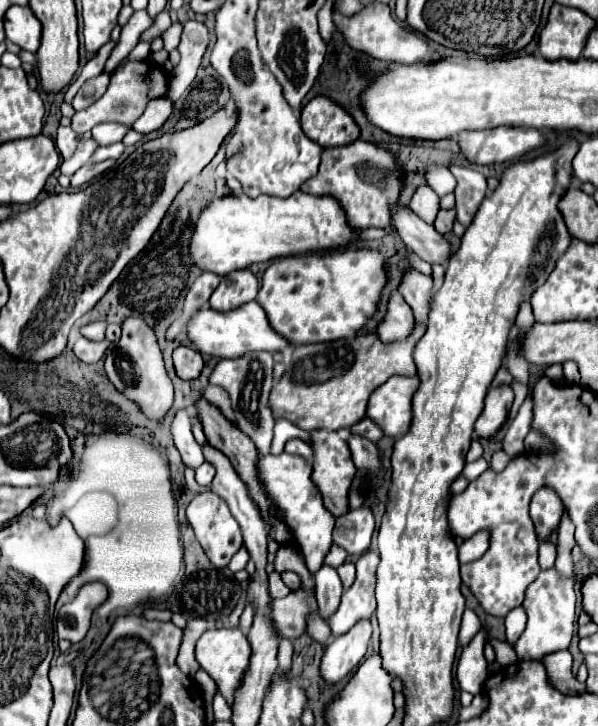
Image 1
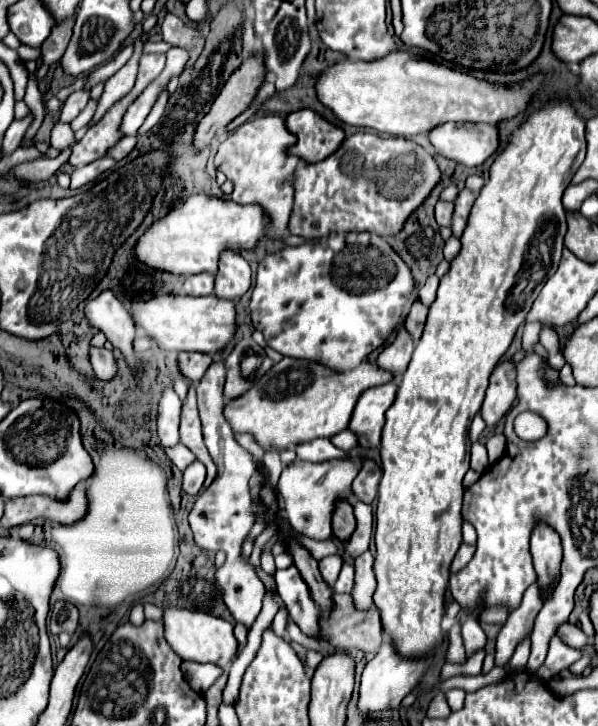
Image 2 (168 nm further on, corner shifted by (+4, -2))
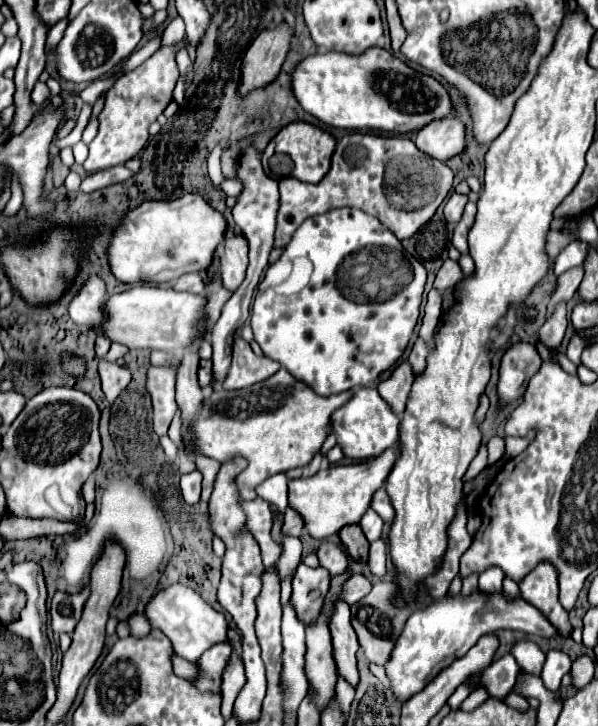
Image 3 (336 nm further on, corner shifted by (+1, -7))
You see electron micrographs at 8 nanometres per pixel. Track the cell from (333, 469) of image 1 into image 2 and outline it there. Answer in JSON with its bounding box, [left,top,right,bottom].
[333,501,355,543]

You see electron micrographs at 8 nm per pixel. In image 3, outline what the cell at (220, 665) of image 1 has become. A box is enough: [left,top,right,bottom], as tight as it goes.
[146,584,228,662]

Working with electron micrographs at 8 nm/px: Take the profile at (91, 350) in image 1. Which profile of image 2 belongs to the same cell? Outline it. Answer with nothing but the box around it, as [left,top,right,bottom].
[91,347,117,381]

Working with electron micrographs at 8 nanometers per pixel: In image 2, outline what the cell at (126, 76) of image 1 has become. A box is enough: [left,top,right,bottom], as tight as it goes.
[71,101,97,131]

